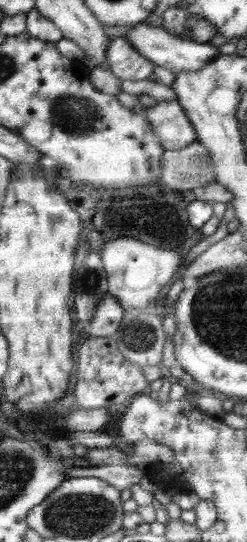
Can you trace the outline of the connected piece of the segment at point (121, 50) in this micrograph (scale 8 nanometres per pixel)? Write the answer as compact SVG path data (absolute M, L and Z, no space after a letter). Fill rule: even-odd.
M123 36L110 41L105 57L110 64L109 69L121 80L145 80L156 69L156 65L141 55Z

